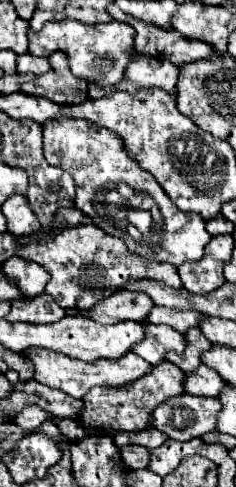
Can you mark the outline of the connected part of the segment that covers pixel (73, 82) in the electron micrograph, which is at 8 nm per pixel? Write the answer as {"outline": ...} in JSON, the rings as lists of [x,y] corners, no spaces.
{"outline":[[[54,51],[54,55],[50,55],[48,61],[50,61],[50,71],[24,83],[22,91],[26,95],[52,99],[58,105],[84,103],[88,99],[88,83],[86,79],[78,79],[72,75],[66,55],[62,51]]]}

